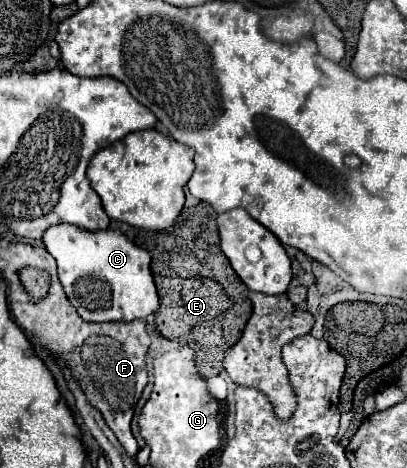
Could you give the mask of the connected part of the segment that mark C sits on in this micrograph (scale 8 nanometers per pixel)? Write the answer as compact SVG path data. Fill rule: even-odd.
M70 224L50 226L44 236L46 250L58 262L58 276L68 300L86 322L132 322L158 310L158 294L150 272L148 250L130 242L120 230L100 232Z

